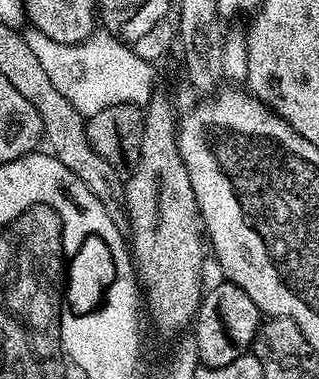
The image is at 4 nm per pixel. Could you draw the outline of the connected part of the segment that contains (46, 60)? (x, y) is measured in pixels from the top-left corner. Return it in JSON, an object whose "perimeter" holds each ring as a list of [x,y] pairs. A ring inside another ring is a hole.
{"perimeter":[[[33,27],[23,32],[25,42],[29,42],[29,50],[37,54],[45,74],[53,81],[53,86],[61,90],[84,118],[93,114],[101,114],[109,106],[118,104],[138,104],[145,106],[157,91],[155,84],[156,65],[150,60],[137,58],[129,46],[121,43],[117,37],[106,30],[96,30],[89,39],[81,44],[58,44],[51,38],[45,38]]]}

